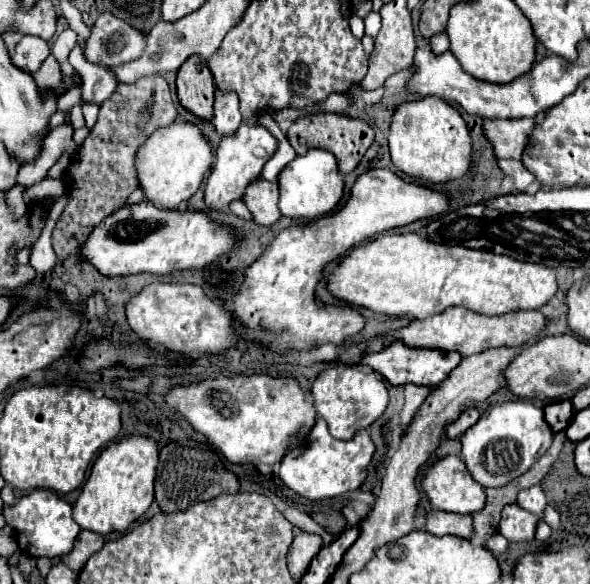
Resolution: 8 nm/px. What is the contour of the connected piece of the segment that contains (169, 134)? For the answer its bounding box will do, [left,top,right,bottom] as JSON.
[136,121,214,209]

